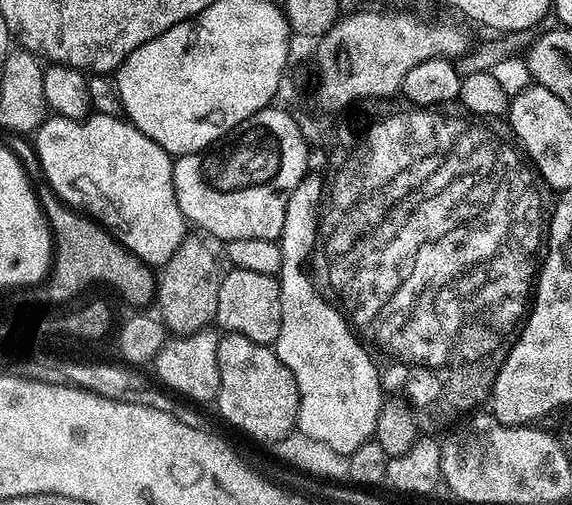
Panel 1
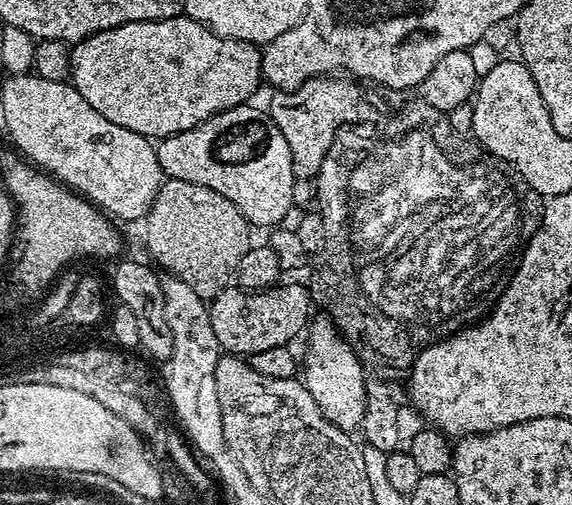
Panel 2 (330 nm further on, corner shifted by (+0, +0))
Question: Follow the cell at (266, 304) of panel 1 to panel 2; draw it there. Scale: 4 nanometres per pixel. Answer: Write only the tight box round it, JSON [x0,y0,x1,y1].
[208,283,310,358]

